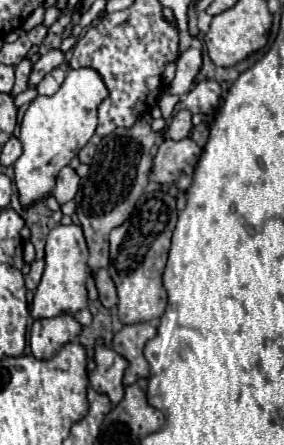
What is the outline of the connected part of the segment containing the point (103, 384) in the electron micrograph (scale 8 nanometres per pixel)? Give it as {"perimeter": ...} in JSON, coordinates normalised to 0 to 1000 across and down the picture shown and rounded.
{"perimeter":[[[352,766],[338,780],[331,811],[338,811],[338,829],[317,843],[317,865],[338,874],[338,883],[380,888],[394,910],[415,910],[437,892],[430,843],[451,816],[408,789],[366,780]]]}

